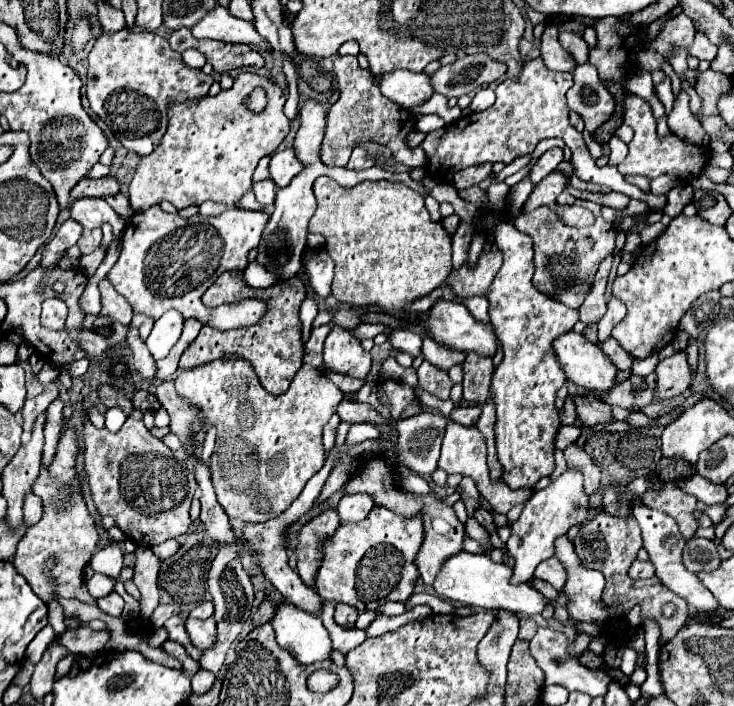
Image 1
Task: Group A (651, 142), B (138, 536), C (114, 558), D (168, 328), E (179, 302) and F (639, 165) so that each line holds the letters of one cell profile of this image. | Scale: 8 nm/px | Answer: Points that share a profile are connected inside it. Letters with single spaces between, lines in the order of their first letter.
A F
B
C
D
E

